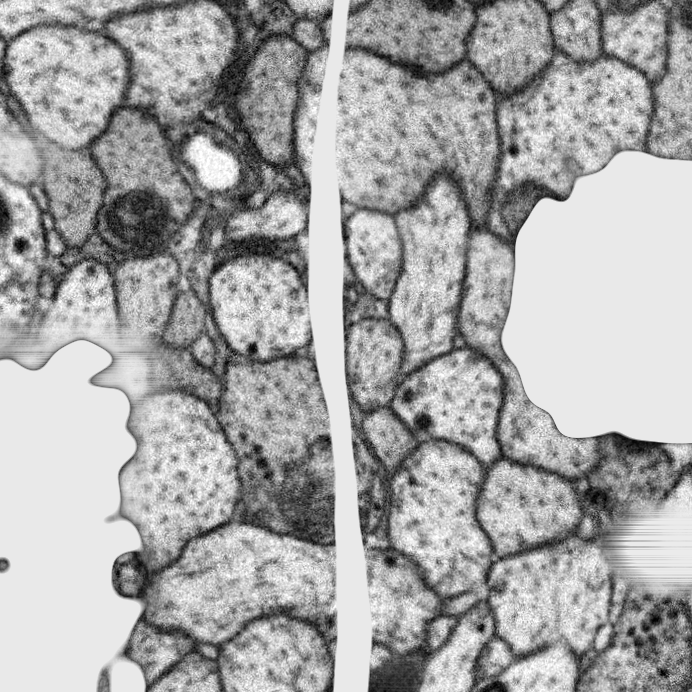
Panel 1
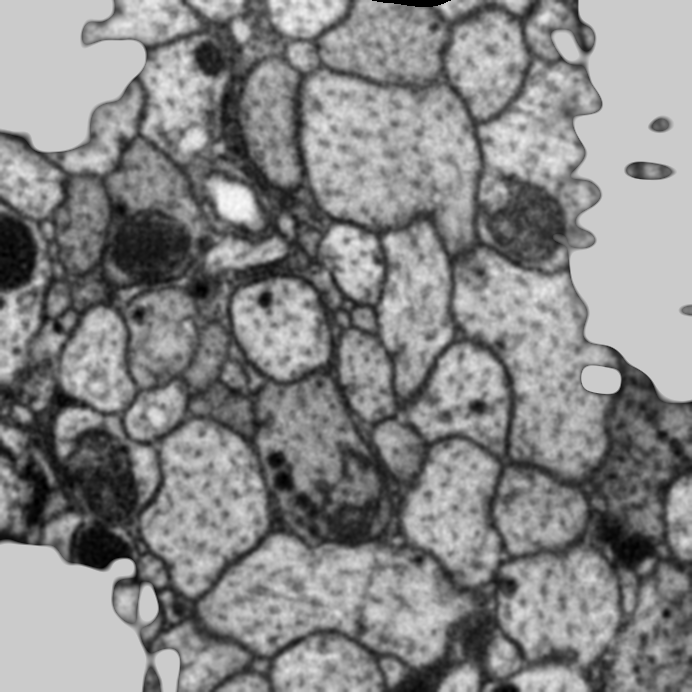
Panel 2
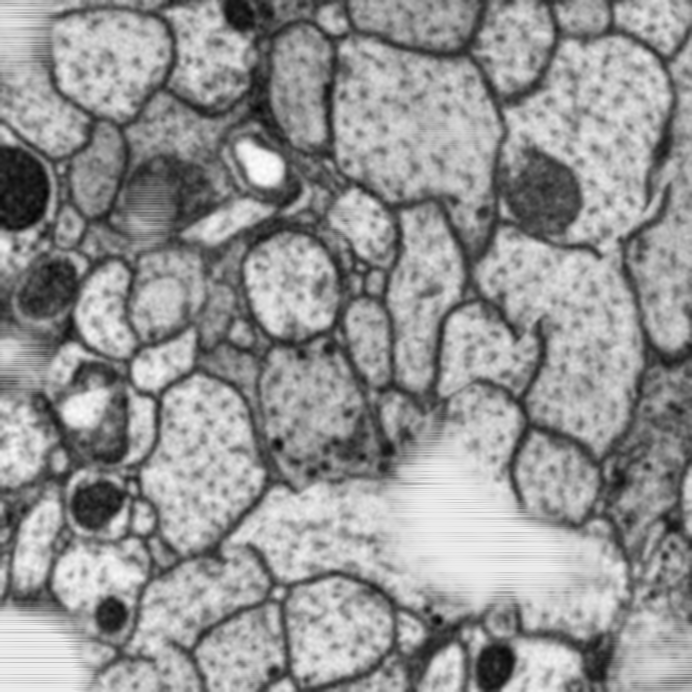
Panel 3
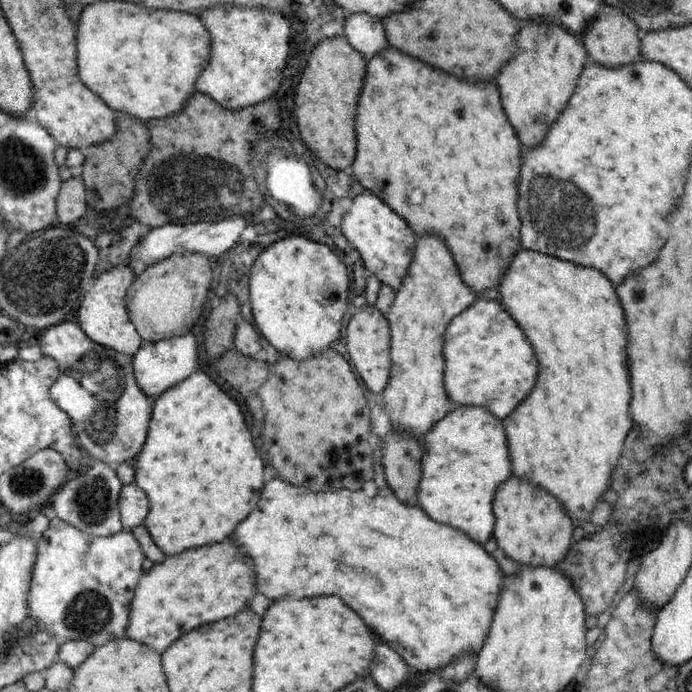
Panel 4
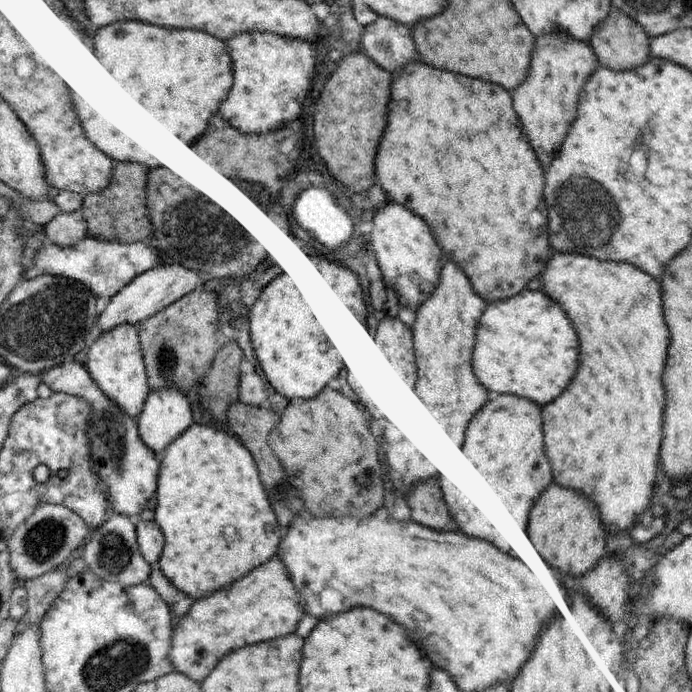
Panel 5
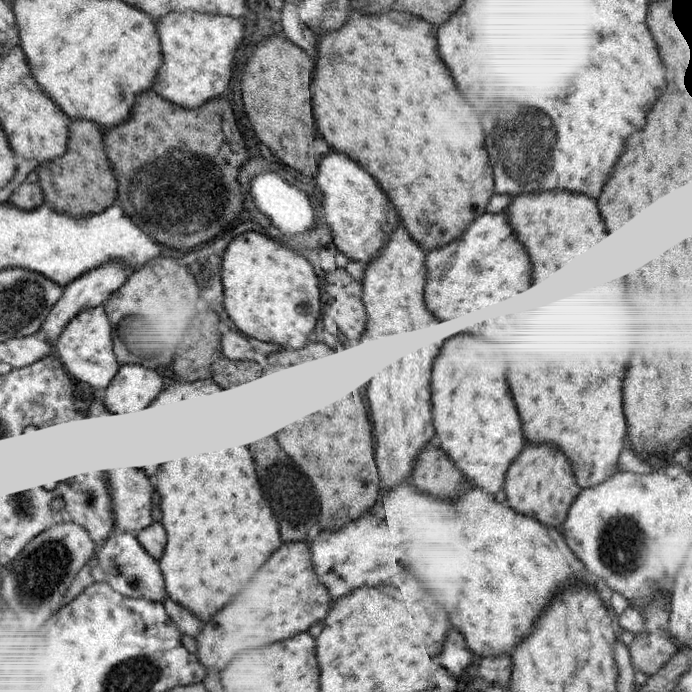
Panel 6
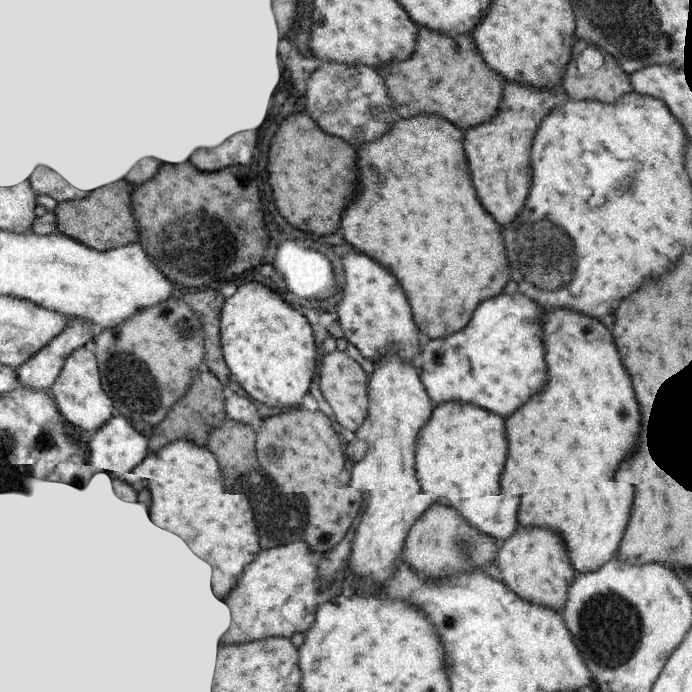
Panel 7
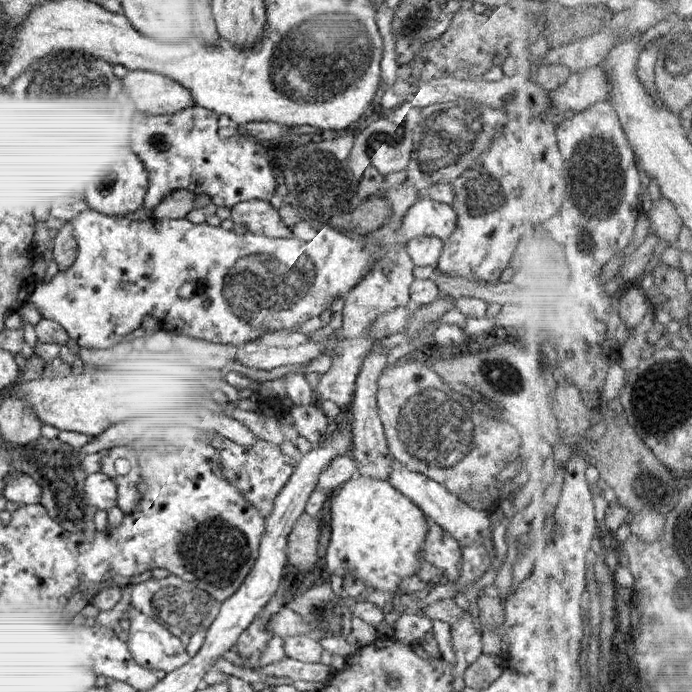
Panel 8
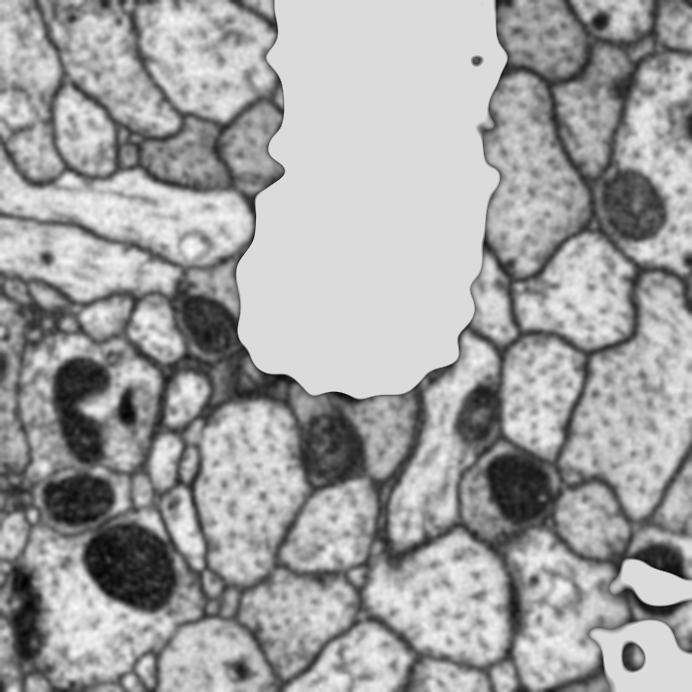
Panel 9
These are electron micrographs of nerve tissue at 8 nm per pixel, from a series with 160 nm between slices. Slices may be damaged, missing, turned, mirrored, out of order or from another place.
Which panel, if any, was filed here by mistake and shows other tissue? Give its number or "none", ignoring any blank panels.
8

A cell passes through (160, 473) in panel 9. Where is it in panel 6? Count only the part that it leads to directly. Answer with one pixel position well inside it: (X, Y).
(132, 493)

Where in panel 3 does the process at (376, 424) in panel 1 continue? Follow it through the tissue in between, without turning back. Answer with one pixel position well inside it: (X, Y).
(401, 417)

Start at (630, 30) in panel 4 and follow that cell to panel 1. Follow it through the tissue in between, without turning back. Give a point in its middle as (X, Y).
(577, 29)

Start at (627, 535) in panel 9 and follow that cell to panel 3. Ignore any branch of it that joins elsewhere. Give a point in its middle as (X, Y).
(557, 482)

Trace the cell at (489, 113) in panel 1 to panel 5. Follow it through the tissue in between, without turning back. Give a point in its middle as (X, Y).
(477, 179)

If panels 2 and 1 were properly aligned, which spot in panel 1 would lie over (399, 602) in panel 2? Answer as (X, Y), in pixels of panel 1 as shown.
(391, 599)

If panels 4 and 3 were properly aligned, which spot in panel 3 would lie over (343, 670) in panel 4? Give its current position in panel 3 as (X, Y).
(378, 651)

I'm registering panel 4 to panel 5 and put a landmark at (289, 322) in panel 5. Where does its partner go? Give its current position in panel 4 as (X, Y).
(290, 291)

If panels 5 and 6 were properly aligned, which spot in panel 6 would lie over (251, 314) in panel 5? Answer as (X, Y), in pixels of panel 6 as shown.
(216, 270)

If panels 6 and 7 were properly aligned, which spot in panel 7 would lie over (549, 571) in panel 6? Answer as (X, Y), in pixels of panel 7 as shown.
(534, 641)

